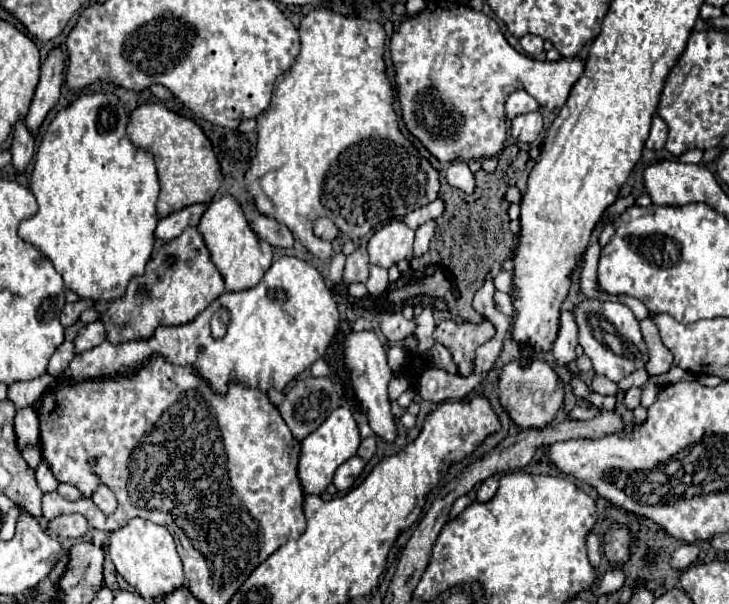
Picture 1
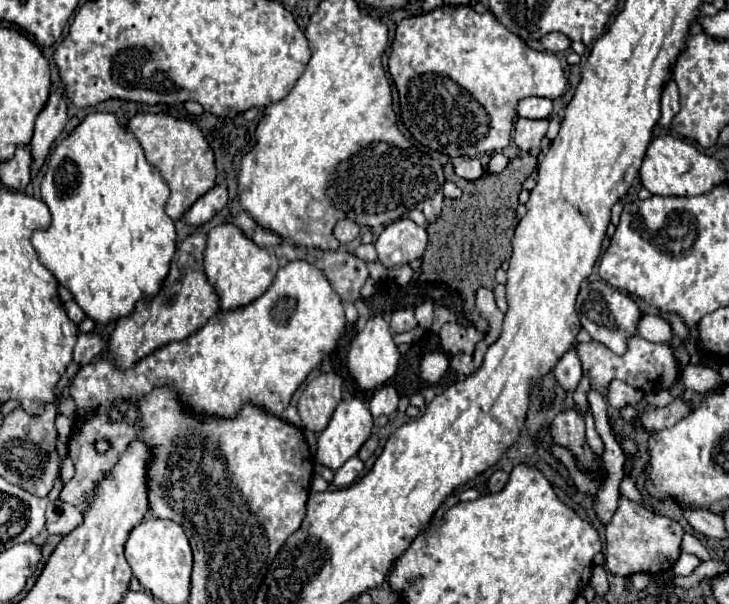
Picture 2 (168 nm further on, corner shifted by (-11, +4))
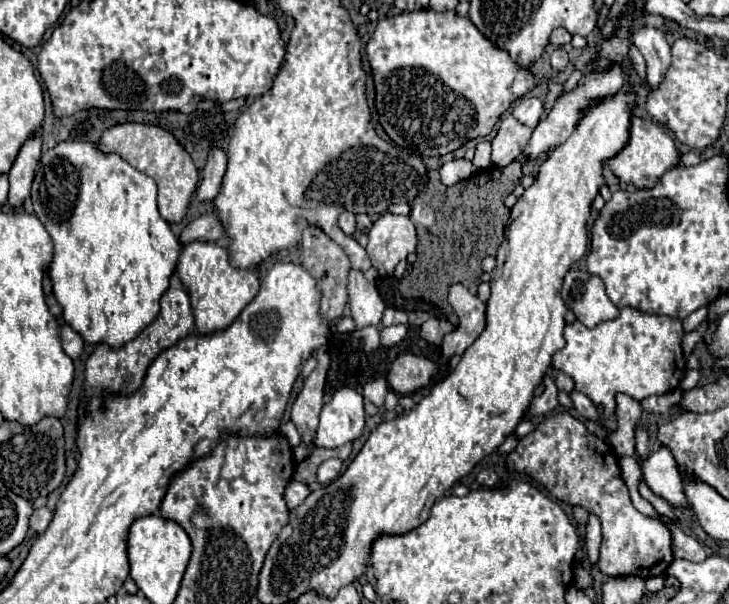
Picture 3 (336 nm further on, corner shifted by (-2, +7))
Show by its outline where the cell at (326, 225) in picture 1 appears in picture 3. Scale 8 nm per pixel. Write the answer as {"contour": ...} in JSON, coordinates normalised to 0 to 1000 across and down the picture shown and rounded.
{"contour":[[[469,351],[469,354],[466,354],[466,361],[464,361],[464,374],[466,374],[466,381],[469,381],[472,387],[483,391],[483,387],[486,387],[486,381],[488,381],[486,354],[480,354],[480,351]]]}

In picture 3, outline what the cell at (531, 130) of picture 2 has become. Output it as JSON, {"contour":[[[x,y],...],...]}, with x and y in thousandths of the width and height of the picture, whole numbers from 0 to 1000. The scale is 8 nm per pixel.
{"contour":[[[702,189],[691,192],[683,222],[675,235],[675,275],[691,278],[702,265],[708,265],[727,235],[727,225],[730,215],[724,209],[713,205]]]}

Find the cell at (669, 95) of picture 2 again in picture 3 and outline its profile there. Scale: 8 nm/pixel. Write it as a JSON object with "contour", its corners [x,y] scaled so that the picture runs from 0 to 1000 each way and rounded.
{"contour":[[[894,43],[870,50],[867,66],[886,99],[886,139],[889,139],[889,149],[894,152],[905,142],[914,116],[922,106],[919,103],[919,70],[908,50],[900,50]]]}

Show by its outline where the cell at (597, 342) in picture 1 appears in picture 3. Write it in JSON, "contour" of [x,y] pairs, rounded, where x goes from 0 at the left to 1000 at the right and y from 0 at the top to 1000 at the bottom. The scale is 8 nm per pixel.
{"contour":[[[782,447],[771,470],[774,503],[790,520],[793,533],[804,543],[815,543],[823,533],[842,530],[848,510],[834,493],[829,470],[820,457],[798,447]]]}

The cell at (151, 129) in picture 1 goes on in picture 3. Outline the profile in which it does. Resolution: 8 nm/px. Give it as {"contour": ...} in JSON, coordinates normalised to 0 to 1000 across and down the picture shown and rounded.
{"contour":[[[159,205],[148,212],[134,238],[143,252],[159,252],[165,255],[178,275],[187,281],[203,288],[217,305],[217,348],[228,368],[247,368],[255,354],[258,334],[272,308],[272,278],[258,255],[258,248],[239,228],[236,219],[211,209],[211,205]]]}

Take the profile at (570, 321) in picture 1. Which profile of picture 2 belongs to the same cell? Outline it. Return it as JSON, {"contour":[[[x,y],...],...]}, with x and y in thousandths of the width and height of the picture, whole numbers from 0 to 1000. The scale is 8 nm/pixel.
{"contour":[[[781,578],[770,594],[767,601],[761,604],[761,631],[770,644],[775,644],[778,651],[786,651],[800,624],[797,618],[797,601],[794,601],[794,591],[791,591],[791,581],[789,578]]]}

